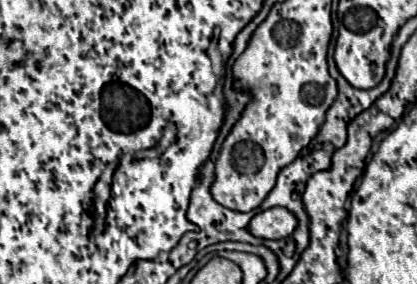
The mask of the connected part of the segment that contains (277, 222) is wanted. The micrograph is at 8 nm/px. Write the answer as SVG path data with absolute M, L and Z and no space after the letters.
M269 208L251 220L249 230L259 238L289 238L295 232L295 216L287 208Z

